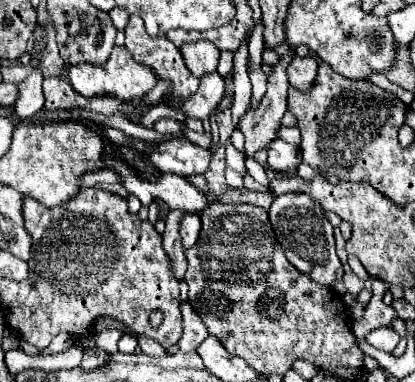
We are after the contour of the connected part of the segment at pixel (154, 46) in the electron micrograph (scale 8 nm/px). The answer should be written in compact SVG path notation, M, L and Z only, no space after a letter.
M130 16L128 26L126 26L124 32L126 32L126 48L132 54L132 58L136 62L140 62L140 64L146 64L146 66L154 68L154 72L162 80L170 80L172 82L172 92L170 92L172 98L188 98L190 94L196 92L200 80L196 76L192 76L192 72L188 72L180 50L166 36L156 36L156 38L148 36L146 30L144 30L144 22L140 18L136 18L136 16Z

